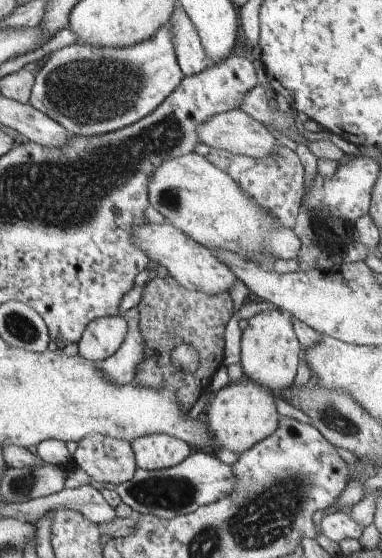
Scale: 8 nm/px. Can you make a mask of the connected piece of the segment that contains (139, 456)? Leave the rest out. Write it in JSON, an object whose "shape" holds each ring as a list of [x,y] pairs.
{"shape":[[[167,433],[144,434],[130,443],[136,463],[145,470],[156,471],[174,467],[192,453],[184,440]]]}

